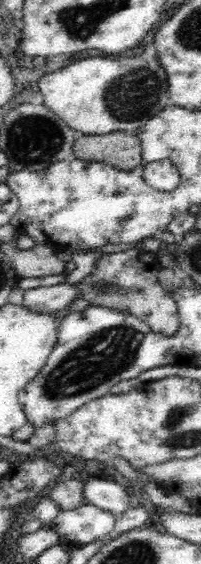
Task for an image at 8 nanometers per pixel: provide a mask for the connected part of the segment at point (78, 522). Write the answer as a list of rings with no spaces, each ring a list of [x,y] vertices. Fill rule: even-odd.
[[[85,504],[73,510],[62,510],[51,522],[51,526],[67,540],[84,545],[110,533],[116,523],[116,517],[105,509]]]

